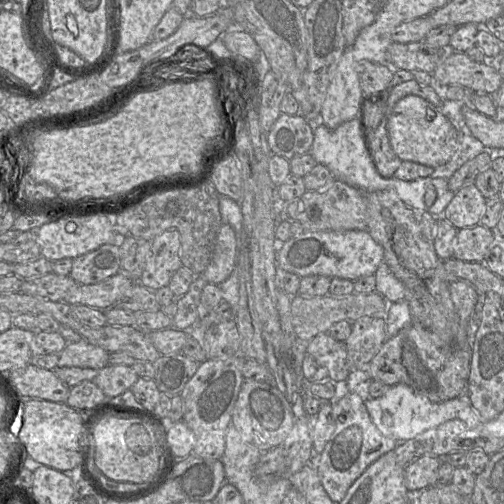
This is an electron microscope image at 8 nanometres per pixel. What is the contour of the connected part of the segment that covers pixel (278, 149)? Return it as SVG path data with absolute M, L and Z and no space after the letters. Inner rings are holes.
M282 114L268 133L268 145L274 155L291 160L309 153L314 140L314 125L301 115Z

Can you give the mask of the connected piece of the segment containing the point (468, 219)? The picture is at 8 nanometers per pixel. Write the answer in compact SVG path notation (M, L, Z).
M474 184L458 190L445 208L445 219L456 229L480 223L486 210L486 199Z

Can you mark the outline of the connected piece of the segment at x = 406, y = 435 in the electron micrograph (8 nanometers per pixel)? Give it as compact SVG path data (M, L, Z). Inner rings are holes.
M405 384L391 386L381 397L369 398L364 401L364 404L373 424L380 433L399 443L413 439L424 431L436 428L453 419L462 420L468 429L476 429L482 423L480 416L469 402L467 394L444 402L434 403Z

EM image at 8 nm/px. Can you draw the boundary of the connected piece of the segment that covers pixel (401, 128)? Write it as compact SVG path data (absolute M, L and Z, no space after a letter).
M416 95L400 99L388 118L387 131L393 151L402 161L412 161L436 168L447 163L459 146L459 137L440 109Z

